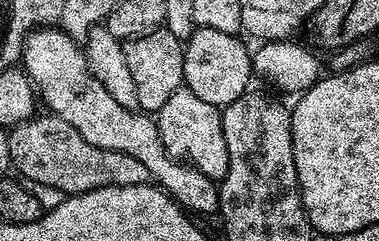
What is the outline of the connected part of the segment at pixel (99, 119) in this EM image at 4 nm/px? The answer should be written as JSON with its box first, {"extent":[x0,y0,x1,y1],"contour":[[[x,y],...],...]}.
{"extent":[23,27,219,214],"contour":[[[42,27],[34,29],[25,39],[23,50],[23,68],[29,80],[33,83],[33,88],[42,106],[46,105],[48,112],[52,116],[63,119],[87,139],[95,147],[107,147],[107,151],[123,151],[123,155],[132,155],[147,167],[150,178],[164,192],[168,193],[182,209],[190,211],[192,214],[213,213],[219,209],[219,185],[213,178],[203,175],[193,165],[188,164],[178,158],[170,157],[169,152],[163,147],[163,139],[159,139],[156,120],[152,116],[141,111],[134,111],[115,103],[107,91],[103,91],[103,83],[95,79],[95,75],[89,70],[89,64],[85,58],[85,50],[72,37],[68,37],[61,29],[52,27]]]}

